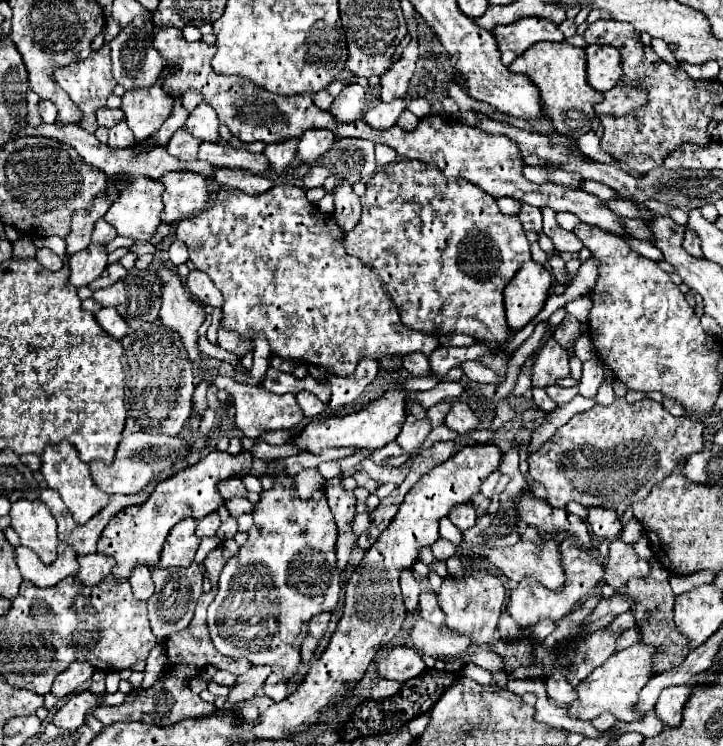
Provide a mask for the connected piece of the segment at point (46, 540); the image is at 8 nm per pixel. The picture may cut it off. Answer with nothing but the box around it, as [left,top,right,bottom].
[10,499,56,565]

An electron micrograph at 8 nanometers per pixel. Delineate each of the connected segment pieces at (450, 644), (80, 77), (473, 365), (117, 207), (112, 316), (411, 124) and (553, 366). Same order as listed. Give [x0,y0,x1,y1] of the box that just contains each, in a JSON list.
[[410,619,470,655],[56,45,116,133],[460,361,498,385],[104,173,164,241],[96,309,128,339],[398,109,418,131],[532,337,568,389]]

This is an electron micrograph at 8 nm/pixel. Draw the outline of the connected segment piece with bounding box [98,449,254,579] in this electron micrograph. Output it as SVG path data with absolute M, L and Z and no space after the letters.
M242 449L238 455L230 455L226 451L210 451L206 457L202 457L196 465L190 465L166 479L162 479L146 503L130 505L118 511L106 525L106 529L100 535L98 541L98 553L108 555L114 559L112 575L116 579L128 579L134 567L148 565L154 567L160 561L162 545L168 537L168 531L186 517L202 519L214 511L218 511L224 501L218 493L218 483L232 479L236 475L246 475L252 467L252 453Z

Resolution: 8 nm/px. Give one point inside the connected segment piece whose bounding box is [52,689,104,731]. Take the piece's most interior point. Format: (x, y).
(70, 716)

